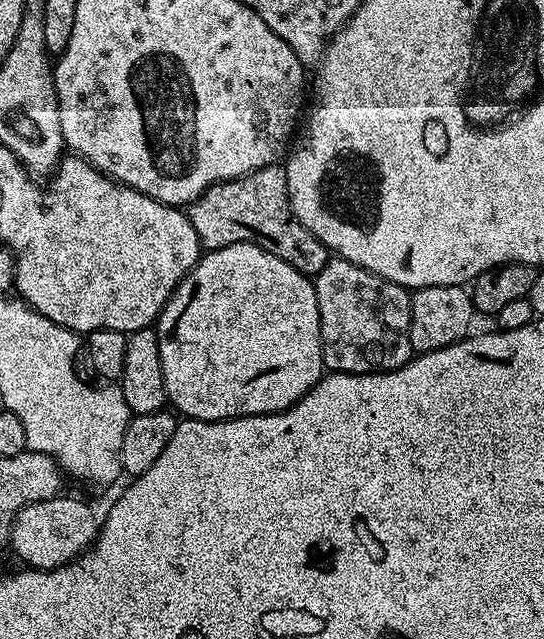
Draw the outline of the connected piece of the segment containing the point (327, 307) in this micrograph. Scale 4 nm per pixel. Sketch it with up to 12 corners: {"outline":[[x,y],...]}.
{"outline":[[338,256],[313,281],[323,364],[413,357],[411,294]]}

